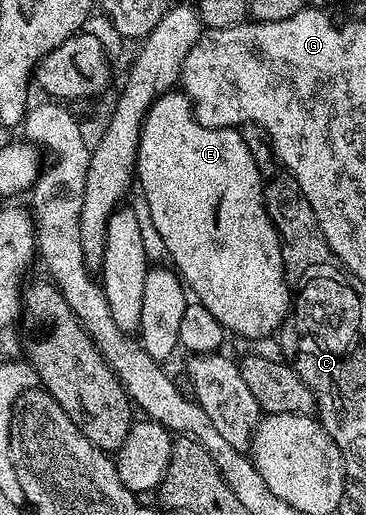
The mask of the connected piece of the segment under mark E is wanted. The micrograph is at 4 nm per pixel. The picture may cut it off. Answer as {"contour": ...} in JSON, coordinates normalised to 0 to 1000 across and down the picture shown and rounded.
{"contour":[[[495,179],[440,183],[413,202],[413,210],[396,221],[385,237],[385,262],[380,264],[380,295],[374,297],[372,351],[380,355],[383,375],[402,388],[402,404],[413,404],[413,429],[423,435],[434,458],[451,468],[451,491],[470,522],[489,534],[497,550],[522,565],[525,577],[598,621],[598,629],[628,650],[650,649],[658,656],[724,656],[732,649],[754,650],[790,608],[795,573],[790,555],[779,550],[779,507],[768,495],[768,468],[757,447],[740,435],[724,402],[724,379],[719,375],[719,342],[708,326],[697,326],[697,311],[686,311],[686,295],[675,295],[675,280],[664,280],[664,264],[656,250],[617,249],[590,252],[544,241],[527,225],[527,200]]]}

